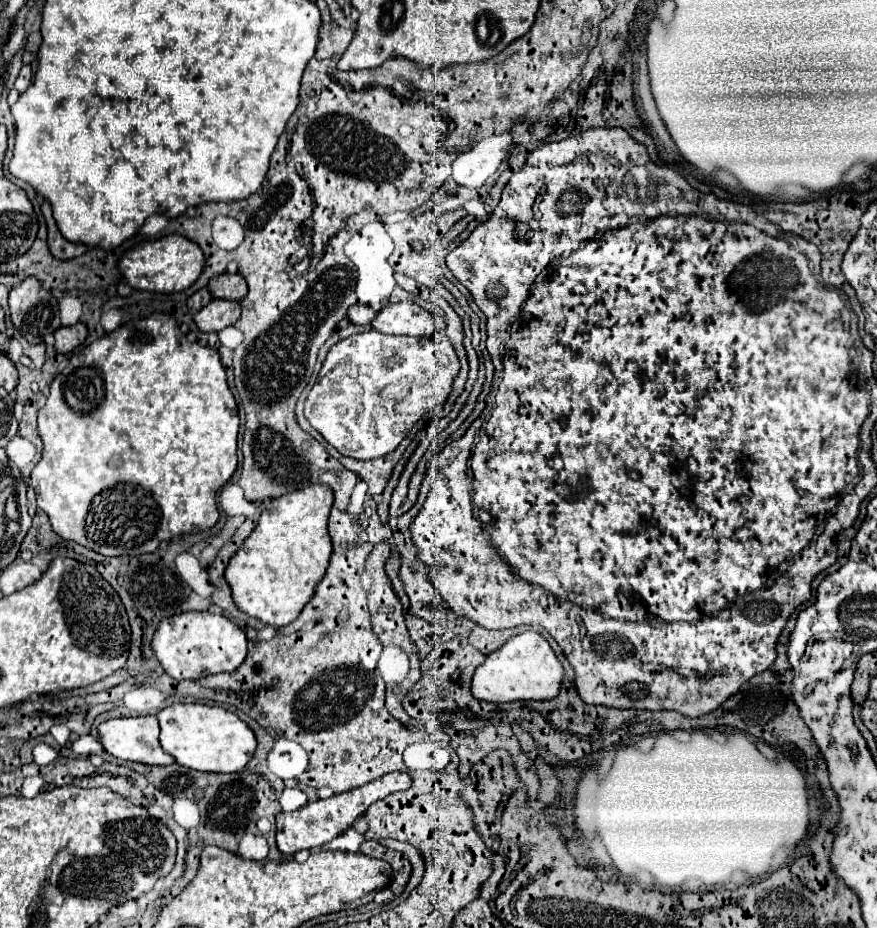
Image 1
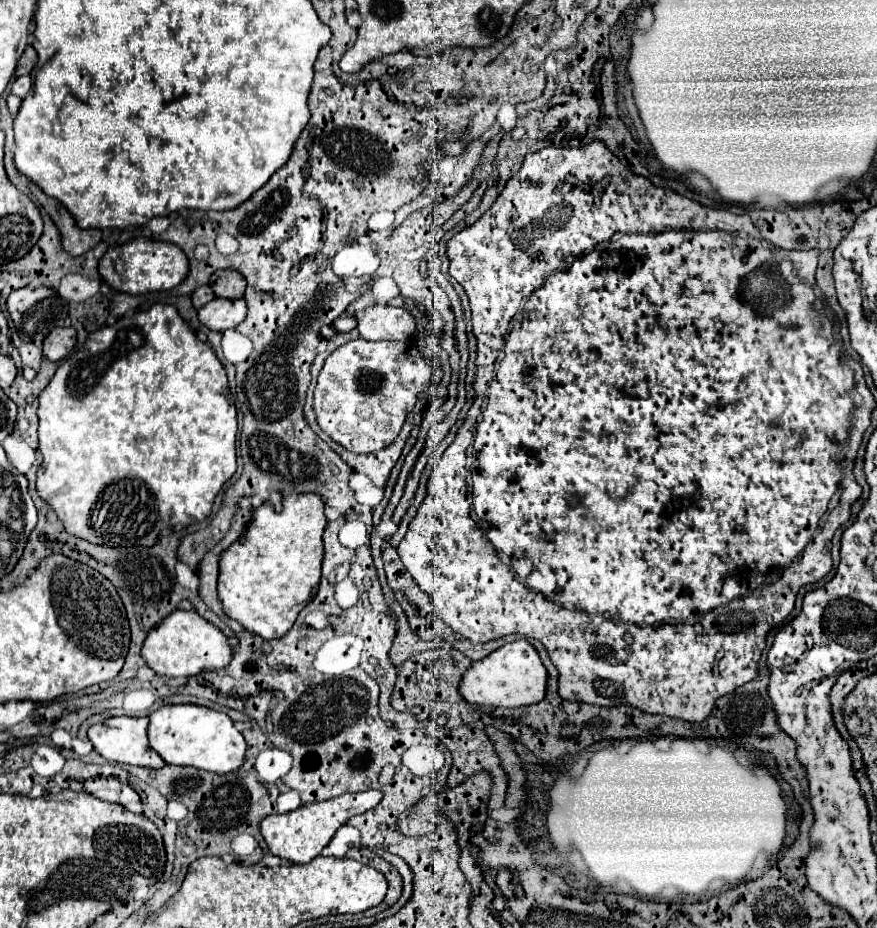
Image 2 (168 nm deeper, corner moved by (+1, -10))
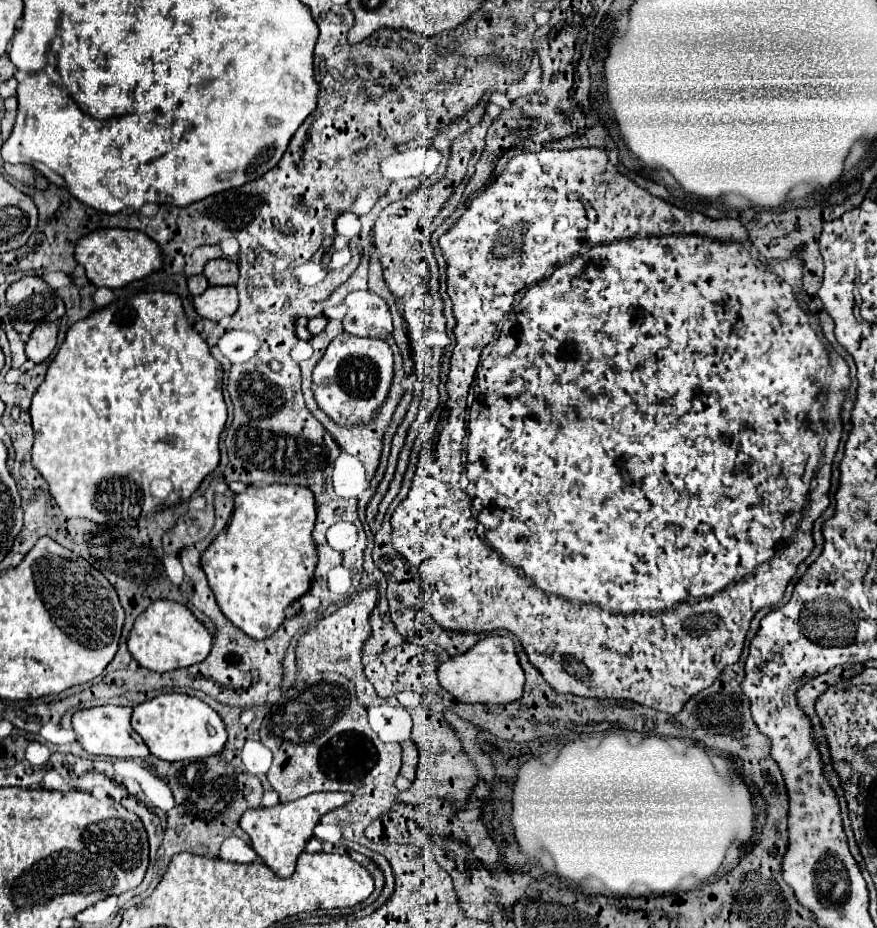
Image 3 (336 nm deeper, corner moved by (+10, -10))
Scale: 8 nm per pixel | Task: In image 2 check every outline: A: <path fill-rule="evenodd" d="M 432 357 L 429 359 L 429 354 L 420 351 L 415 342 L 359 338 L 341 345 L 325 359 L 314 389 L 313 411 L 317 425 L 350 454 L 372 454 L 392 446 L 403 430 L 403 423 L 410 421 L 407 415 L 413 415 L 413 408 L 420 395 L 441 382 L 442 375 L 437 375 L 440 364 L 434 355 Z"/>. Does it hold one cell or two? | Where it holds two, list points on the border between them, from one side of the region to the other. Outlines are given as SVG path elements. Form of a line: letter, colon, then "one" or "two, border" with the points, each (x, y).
A: one

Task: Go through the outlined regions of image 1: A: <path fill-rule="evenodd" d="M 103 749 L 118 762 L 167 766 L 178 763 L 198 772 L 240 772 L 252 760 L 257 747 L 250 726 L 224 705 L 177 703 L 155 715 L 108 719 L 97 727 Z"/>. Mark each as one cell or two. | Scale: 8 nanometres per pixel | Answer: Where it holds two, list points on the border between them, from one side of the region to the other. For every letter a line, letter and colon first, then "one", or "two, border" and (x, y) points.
A: two, border (157, 716), (159, 744), (165, 752), (173, 756), (175, 761)

